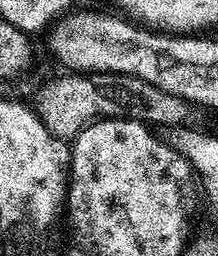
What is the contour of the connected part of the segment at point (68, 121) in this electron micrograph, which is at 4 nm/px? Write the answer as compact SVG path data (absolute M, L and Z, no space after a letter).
M113 72L64 75L68 76L56 76L49 84L42 85L36 92L34 103L36 117L44 123L46 130L50 130L50 134L62 141L75 140L76 135L95 120L131 118L143 120L149 126L161 124L164 130L185 123L186 101L174 94L166 94L166 90L158 90L158 86L150 86L150 82L142 82L142 78Z

